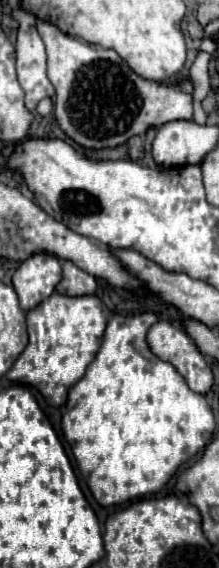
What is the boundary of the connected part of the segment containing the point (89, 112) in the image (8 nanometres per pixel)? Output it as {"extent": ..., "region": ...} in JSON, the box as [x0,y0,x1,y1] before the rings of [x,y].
{"extent":[36,22,192,148],"region":[[[36,22],[48,52],[48,78],[56,88],[54,112],[60,128],[84,148],[112,148],[124,144],[150,126],[192,118],[192,82],[178,88],[140,78],[114,50],[62,34],[50,22]]]}

